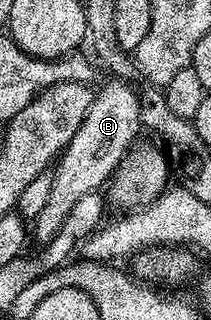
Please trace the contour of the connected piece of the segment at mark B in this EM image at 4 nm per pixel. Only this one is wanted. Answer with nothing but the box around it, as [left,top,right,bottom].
[34,79,142,243]

